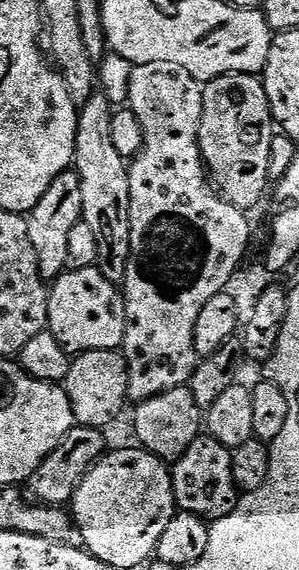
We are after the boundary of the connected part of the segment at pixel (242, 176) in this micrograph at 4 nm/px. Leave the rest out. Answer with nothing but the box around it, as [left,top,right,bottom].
[199,75,275,209]

